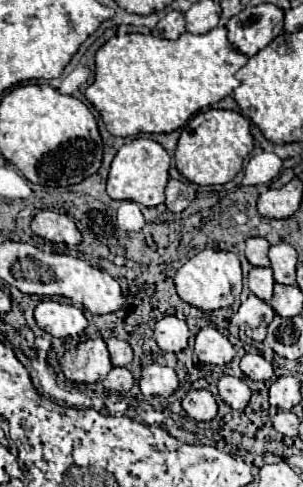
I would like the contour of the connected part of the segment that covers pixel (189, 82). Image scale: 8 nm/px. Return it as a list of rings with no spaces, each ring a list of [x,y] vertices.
[[[213,28],[207,34],[181,34],[177,40],[155,38],[151,34],[125,34],[113,36],[95,52],[95,80],[83,92],[93,108],[101,114],[105,128],[113,136],[137,136],[137,134],[167,134],[181,128],[197,110],[207,108],[221,98],[229,96],[239,80],[235,72],[247,62],[245,54],[239,54],[227,42],[225,28]]]

